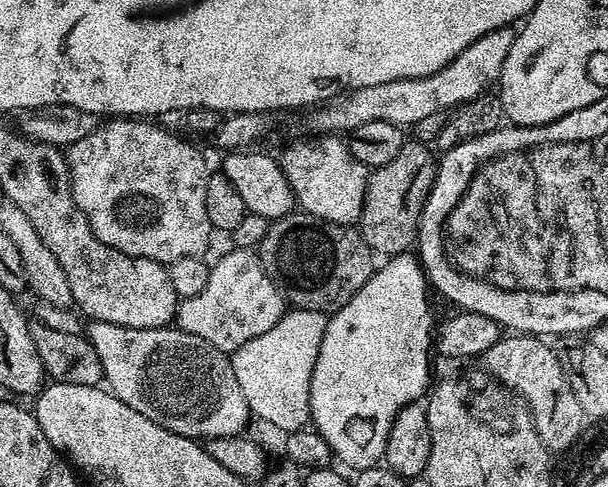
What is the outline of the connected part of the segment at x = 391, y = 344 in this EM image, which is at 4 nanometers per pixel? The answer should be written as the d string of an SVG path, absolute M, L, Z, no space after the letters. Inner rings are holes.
M410 252L399 253L395 256L388 256L371 274L371 278L365 283L365 287L361 287L361 291L357 291L357 295L353 295L353 299L349 299L349 303L345 303L345 307L336 309L334 313L328 316L325 335L321 339L321 347L317 351L317 363L313 367L313 379L309 387L310 424L315 432L321 434L325 439L325 443L329 443L332 454L338 460L340 457L351 468L351 471L374 469L384 460L383 452L385 451L385 443L389 439L389 431L393 427L393 419L397 419L397 415L406 405L411 405L414 401L420 400L432 384L431 353L433 357L433 330L436 328L437 321L431 318L431 301L427 298L427 293L429 294L427 276L423 274L423 266L419 264L418 256L412 255Z

